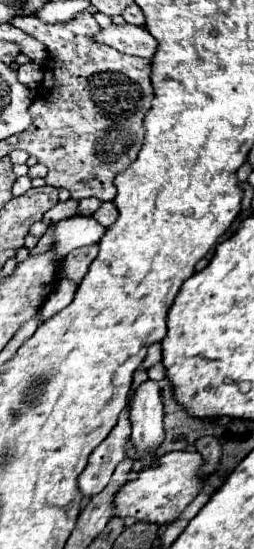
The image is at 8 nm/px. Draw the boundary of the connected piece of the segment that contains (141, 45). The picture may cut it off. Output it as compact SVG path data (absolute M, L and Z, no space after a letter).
M113 25L95 35L95 41L115 47L121 53L151 59L159 47L157 39L145 29L135 25Z

